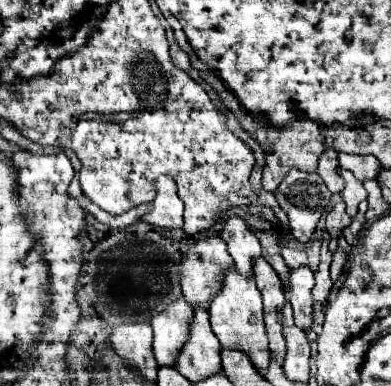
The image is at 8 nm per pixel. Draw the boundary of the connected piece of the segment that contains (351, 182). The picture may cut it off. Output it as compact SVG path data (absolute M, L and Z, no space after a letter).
M340 169L340 175L342 175L342 179L346 181L346 187L344 187L344 191L342 191L342 199L344 199L344 203L346 203L348 215L354 217L356 211L358 211L358 203L360 203L360 201L366 201L366 199L368 199L368 193L366 193L364 185L362 185L350 171Z

